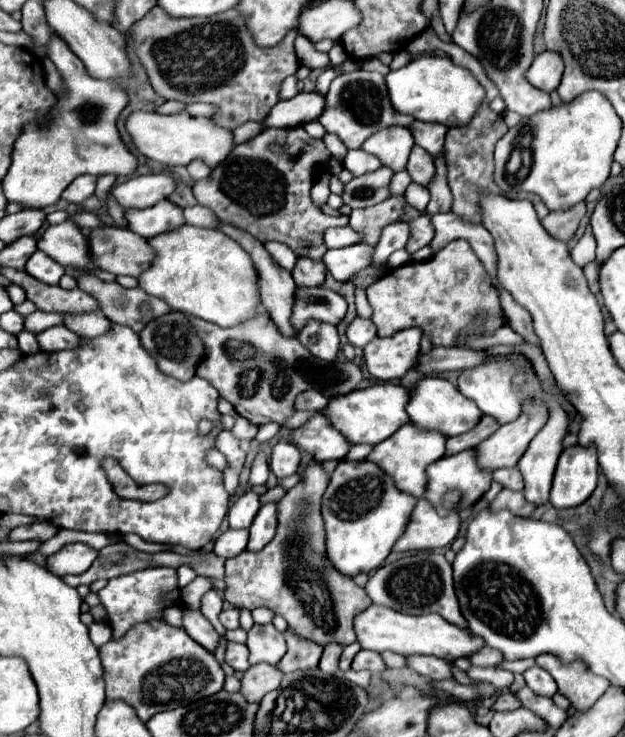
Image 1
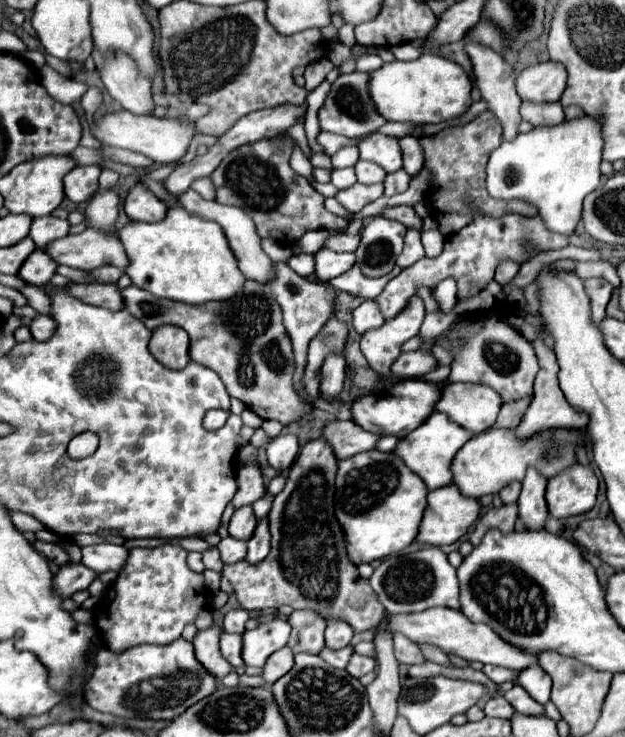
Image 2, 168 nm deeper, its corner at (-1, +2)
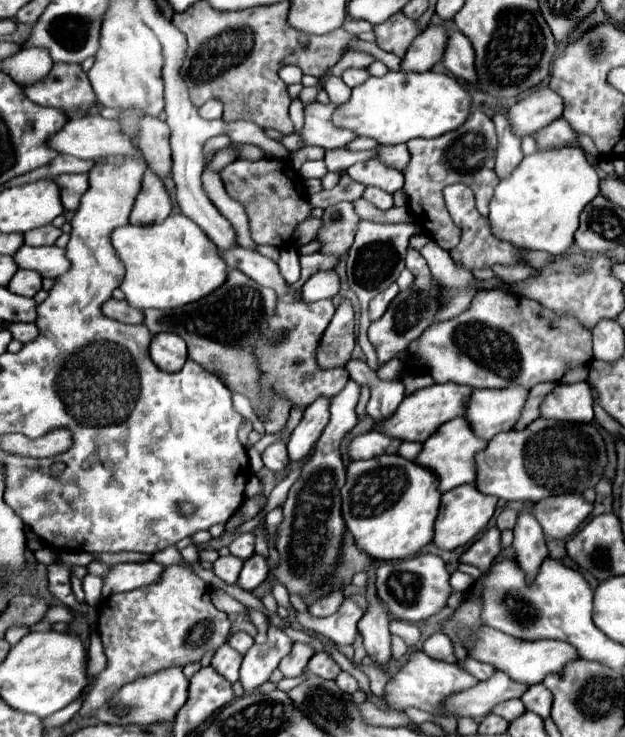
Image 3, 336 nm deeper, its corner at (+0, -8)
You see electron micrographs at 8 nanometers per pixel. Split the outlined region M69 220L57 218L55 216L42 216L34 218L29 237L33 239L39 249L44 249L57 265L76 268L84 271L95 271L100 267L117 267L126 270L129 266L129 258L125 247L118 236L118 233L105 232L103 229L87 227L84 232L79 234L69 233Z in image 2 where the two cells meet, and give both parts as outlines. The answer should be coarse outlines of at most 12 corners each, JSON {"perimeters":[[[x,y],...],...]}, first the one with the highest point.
{"perimeters":[[[34,218],[29,231],[37,248],[70,234],[69,220]],[[87,227],[44,248],[57,265],[126,270],[118,233]]]}

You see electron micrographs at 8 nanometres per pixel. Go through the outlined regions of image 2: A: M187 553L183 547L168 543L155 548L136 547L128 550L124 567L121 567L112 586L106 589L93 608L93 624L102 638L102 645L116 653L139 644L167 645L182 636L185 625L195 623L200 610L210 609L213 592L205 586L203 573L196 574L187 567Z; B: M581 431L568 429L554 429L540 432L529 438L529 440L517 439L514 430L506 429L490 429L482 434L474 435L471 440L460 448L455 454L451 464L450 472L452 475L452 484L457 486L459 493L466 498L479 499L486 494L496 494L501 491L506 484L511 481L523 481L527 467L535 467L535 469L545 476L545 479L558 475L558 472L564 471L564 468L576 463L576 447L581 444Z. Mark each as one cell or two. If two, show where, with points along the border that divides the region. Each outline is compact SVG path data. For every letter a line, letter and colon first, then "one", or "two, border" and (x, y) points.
A: one
B: one

